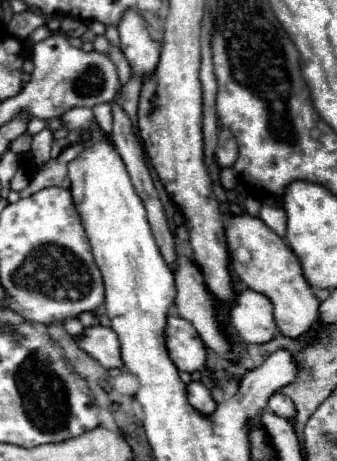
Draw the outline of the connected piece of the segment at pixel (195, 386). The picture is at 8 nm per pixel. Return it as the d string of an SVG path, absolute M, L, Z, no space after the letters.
M192 381L188 385L188 401L200 413L204 413L204 405L206 405L206 413L204 415L212 415L214 405L216 405L212 395L210 395L210 391L202 383L198 383L198 381Z

